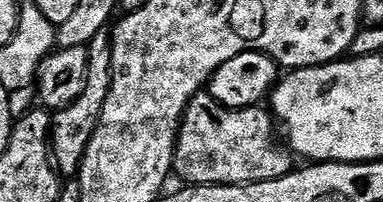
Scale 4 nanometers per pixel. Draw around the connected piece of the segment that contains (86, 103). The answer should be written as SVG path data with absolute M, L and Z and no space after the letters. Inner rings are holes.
M106 26L95 34L87 46L89 69L87 70L86 87L81 97L67 107L60 108L52 116L51 138L49 145L59 173L65 177L74 176L84 157L84 149L88 147L93 133L99 124L101 110L108 99L108 91L112 83L112 30Z

